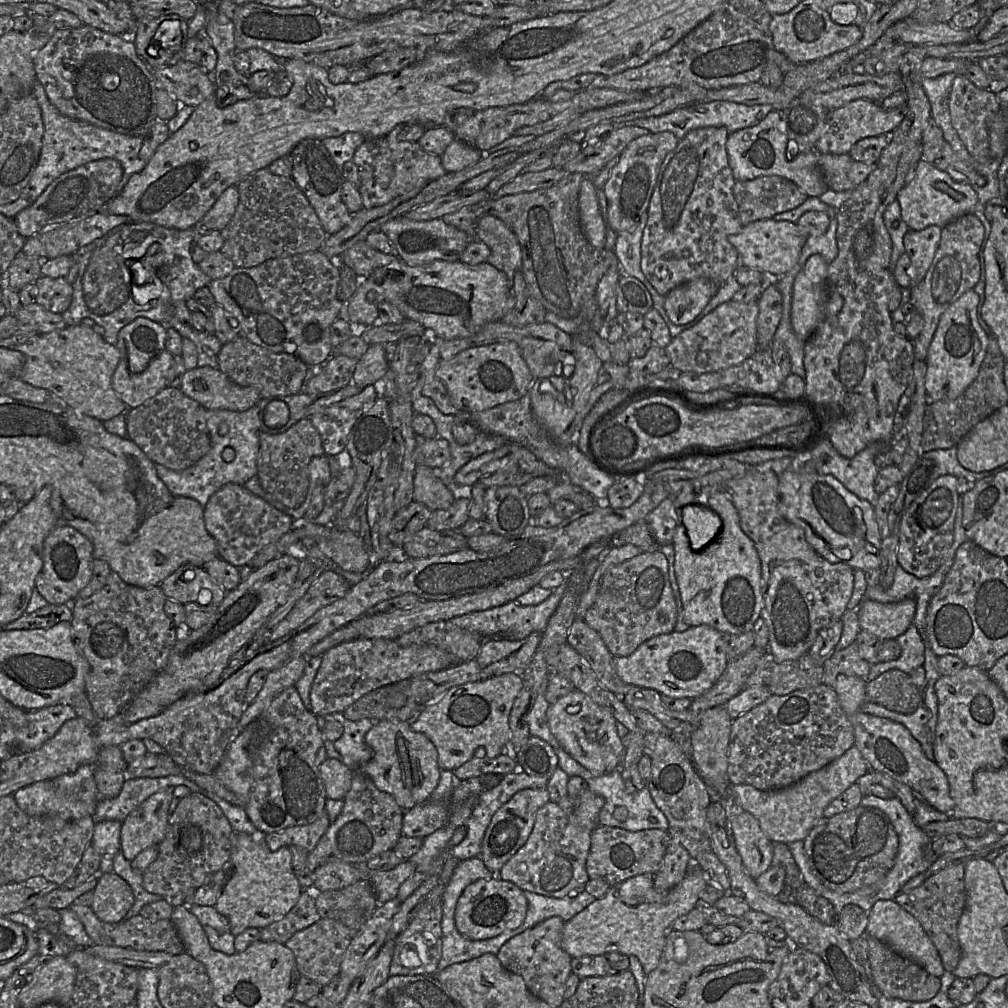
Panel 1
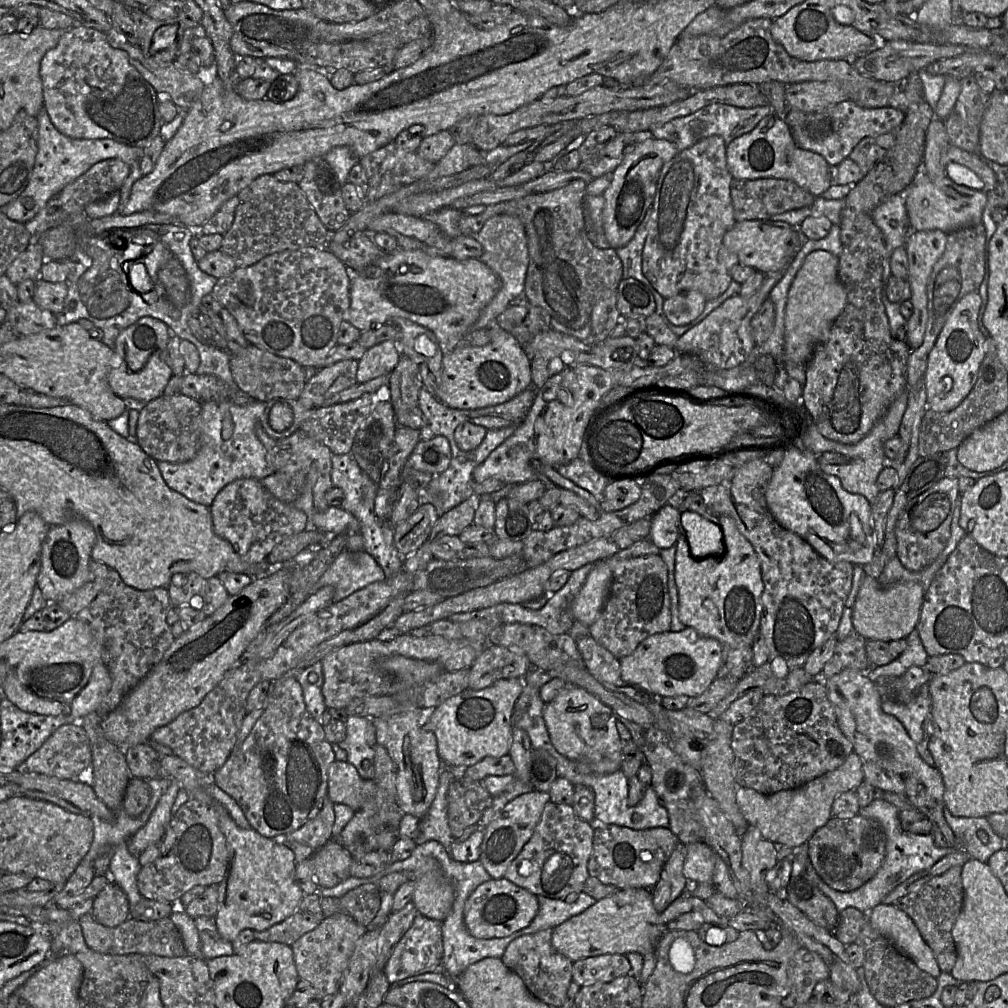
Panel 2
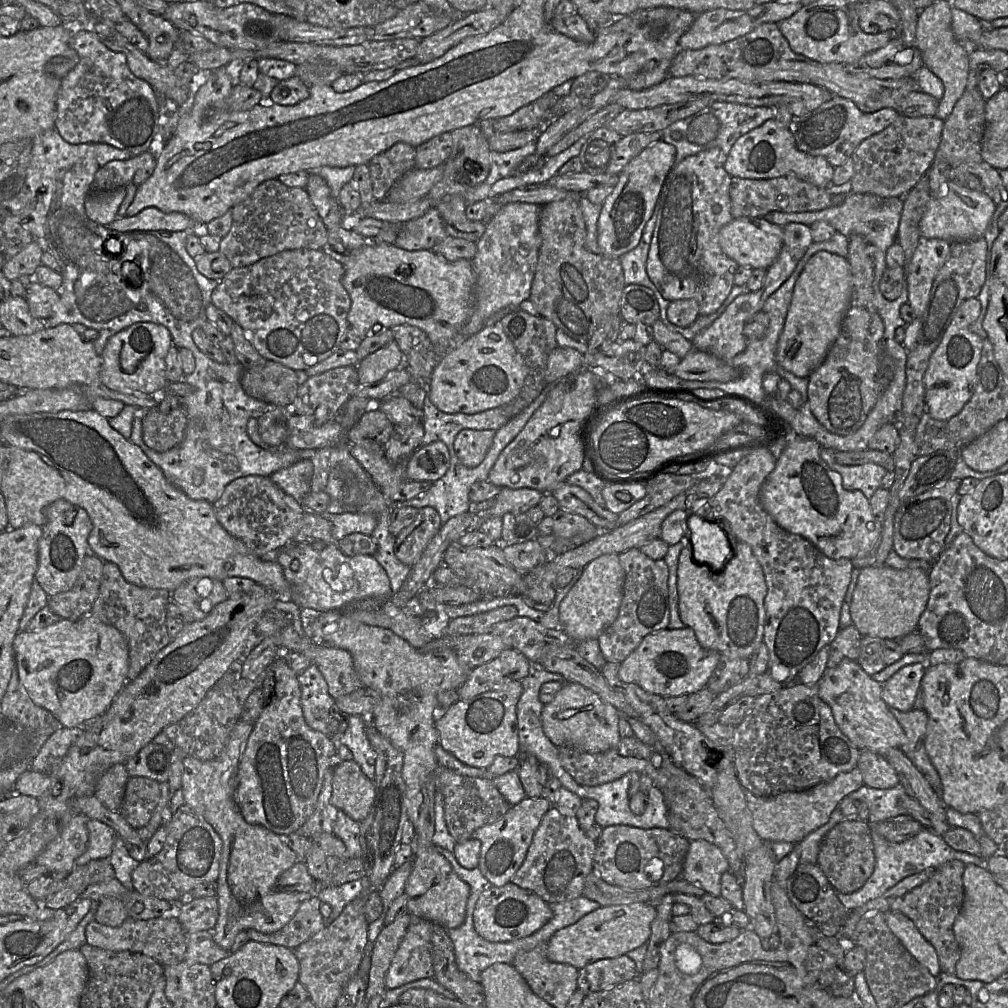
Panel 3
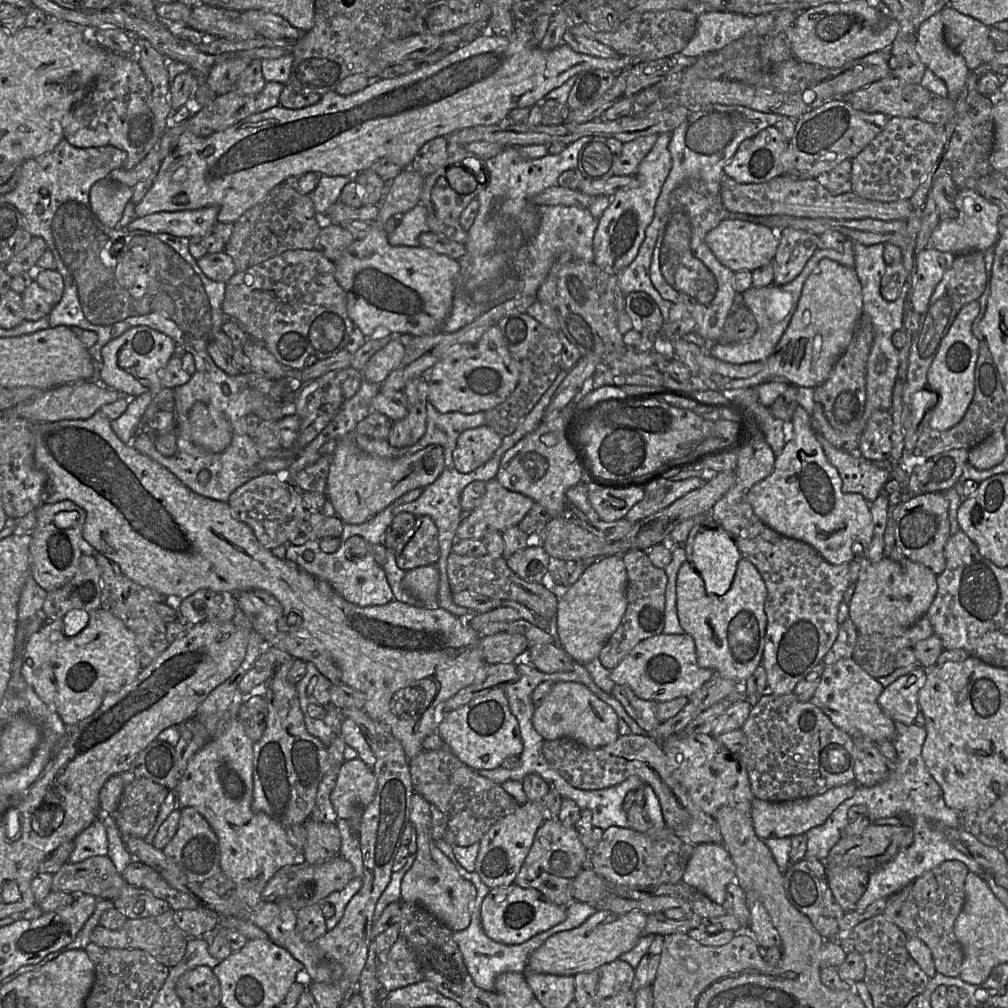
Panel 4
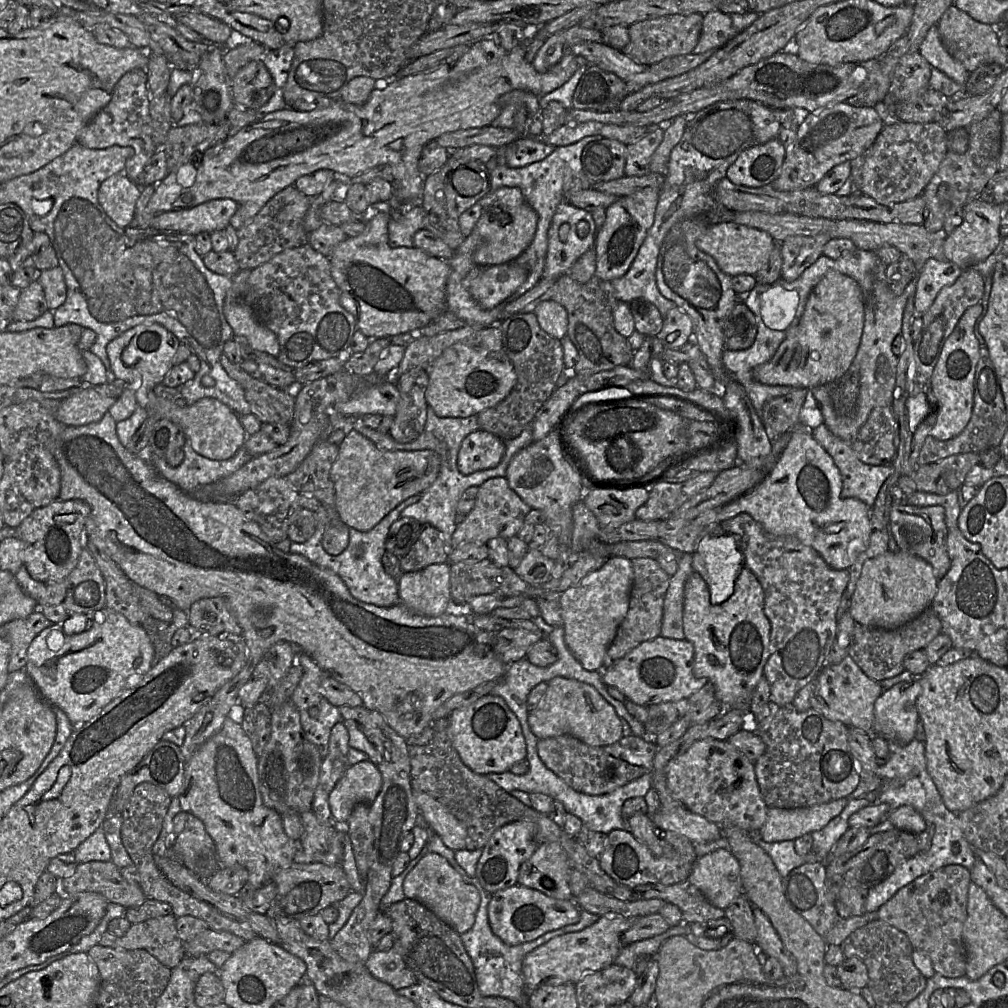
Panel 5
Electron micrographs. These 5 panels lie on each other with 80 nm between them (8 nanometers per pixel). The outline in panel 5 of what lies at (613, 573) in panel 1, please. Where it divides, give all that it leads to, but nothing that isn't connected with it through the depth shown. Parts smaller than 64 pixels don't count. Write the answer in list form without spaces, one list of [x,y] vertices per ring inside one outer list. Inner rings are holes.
[[[634,558],[631,560],[634,580],[630,592],[629,609],[618,627],[616,636],[607,649],[603,660],[603,668],[608,669],[617,664],[629,651],[645,641],[660,635],[664,596],[669,587],[670,576],[659,563],[652,558]]]

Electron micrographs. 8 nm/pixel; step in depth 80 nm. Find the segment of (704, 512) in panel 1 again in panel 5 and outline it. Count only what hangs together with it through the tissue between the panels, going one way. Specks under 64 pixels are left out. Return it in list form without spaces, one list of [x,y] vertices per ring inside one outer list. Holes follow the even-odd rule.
[[[729,533],[706,534],[697,544],[696,552],[706,563],[706,583],[711,602],[718,605],[734,592],[737,576],[744,566],[744,557],[737,541]]]

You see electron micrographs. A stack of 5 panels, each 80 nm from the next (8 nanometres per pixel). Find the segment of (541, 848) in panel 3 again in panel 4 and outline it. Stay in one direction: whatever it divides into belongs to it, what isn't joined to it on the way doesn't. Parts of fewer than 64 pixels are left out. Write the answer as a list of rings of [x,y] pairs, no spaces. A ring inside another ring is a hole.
[[[547,817],[513,884],[533,888],[556,905],[568,905],[577,901],[573,899],[573,882],[583,868],[591,868],[590,852],[580,841],[576,828],[563,825],[558,818]]]

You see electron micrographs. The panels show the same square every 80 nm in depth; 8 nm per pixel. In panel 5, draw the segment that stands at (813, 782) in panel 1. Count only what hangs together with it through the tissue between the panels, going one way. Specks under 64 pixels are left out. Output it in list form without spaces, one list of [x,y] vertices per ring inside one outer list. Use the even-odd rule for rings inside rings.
[[[844,797],[808,807],[768,807],[767,820],[757,835],[766,842],[795,840],[825,827],[843,811],[847,802],[848,797]]]

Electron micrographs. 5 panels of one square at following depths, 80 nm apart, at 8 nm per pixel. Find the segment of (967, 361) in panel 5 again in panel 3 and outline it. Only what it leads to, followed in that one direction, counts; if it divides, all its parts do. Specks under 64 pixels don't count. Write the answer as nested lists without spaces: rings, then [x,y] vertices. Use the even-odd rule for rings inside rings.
[[[977,298],[965,300],[955,313],[943,338],[932,353],[924,374],[925,410],[935,420],[948,420],[960,413],[972,397],[977,383],[977,367],[981,358],[983,339],[971,331],[981,304]]]

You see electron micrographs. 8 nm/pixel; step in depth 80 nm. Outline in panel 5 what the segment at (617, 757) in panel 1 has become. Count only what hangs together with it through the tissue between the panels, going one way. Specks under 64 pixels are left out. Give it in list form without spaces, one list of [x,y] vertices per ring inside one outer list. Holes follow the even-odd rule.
[[[555,677],[548,682],[538,706],[529,713],[528,725],[539,740],[570,735],[589,746],[607,746],[623,737],[620,719],[614,707],[593,686],[575,679]]]

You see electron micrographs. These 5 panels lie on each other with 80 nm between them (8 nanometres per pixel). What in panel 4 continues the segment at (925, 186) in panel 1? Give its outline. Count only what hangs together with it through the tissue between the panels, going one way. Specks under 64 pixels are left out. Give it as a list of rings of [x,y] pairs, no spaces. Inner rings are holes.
[[[972,189],[957,190],[955,196],[956,218],[941,219],[932,231],[929,245],[940,252],[948,252],[954,256],[971,251],[985,252],[995,245],[999,239],[999,208]]]

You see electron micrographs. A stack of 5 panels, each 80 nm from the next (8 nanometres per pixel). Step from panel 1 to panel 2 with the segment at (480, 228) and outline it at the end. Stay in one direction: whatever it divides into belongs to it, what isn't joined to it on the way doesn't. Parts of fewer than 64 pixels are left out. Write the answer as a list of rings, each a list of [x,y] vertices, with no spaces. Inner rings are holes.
[[[501,214],[489,218],[475,236],[475,239],[483,247],[483,254],[479,260],[498,275],[501,286],[493,299],[482,310],[479,318],[469,331],[494,325],[496,318],[510,306],[511,302],[524,295],[525,279],[529,264],[525,227],[518,217]]]

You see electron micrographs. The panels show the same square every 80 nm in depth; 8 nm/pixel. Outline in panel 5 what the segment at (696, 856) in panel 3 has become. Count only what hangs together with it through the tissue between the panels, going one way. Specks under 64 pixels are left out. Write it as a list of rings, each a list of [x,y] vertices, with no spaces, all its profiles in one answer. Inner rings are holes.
[[[729,849],[698,857],[687,880],[715,907],[725,910],[743,894],[740,865]]]

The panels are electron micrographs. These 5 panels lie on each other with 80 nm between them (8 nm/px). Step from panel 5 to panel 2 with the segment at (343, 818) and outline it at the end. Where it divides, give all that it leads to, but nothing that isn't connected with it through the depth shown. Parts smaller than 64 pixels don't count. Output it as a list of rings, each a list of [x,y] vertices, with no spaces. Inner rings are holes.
[[[335,760],[328,769],[327,795],[334,804],[349,806],[354,812],[362,805],[362,783],[355,766]]]

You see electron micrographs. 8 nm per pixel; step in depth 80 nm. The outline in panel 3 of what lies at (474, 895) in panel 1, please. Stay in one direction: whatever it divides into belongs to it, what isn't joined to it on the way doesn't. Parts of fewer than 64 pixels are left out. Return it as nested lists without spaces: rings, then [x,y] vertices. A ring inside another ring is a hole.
[[[509,882],[500,887],[491,886],[480,894],[473,912],[473,925],[475,931],[487,941],[508,942],[535,933],[552,915],[549,904],[541,897]]]

